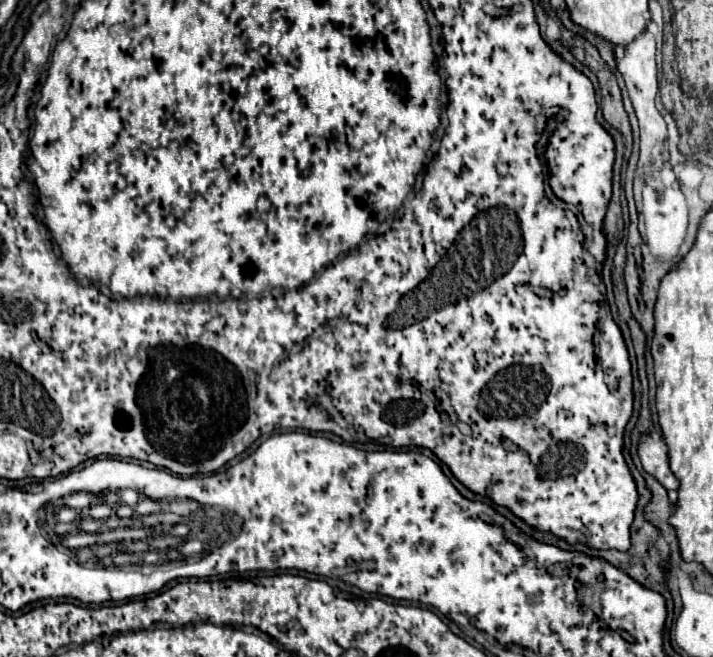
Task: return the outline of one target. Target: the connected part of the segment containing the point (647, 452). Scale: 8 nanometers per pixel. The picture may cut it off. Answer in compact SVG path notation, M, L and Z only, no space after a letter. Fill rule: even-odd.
M640 435L638 441L638 457L646 473L656 477L668 491L676 489L676 477L668 467L668 449L662 437L656 435Z

